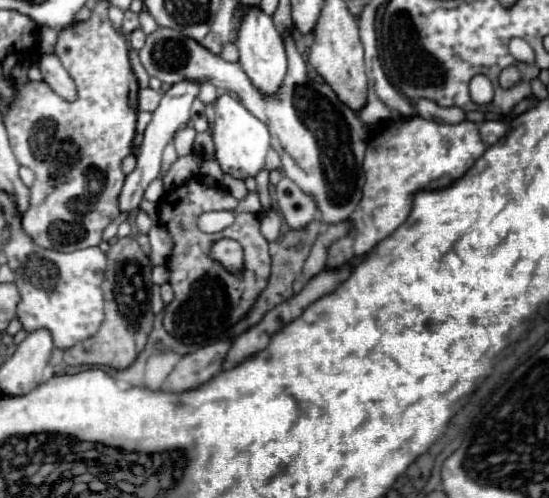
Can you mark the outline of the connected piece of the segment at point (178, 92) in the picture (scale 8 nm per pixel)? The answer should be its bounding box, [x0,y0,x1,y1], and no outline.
[119,82,199,212]

